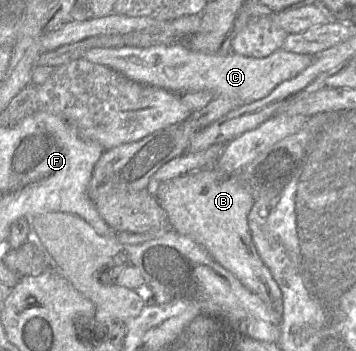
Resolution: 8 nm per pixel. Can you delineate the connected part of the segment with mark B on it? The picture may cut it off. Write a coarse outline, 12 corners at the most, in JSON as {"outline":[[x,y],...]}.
{"outline":[[219,168],[161,182],[171,228],[281,318],[248,225],[254,198]]}

